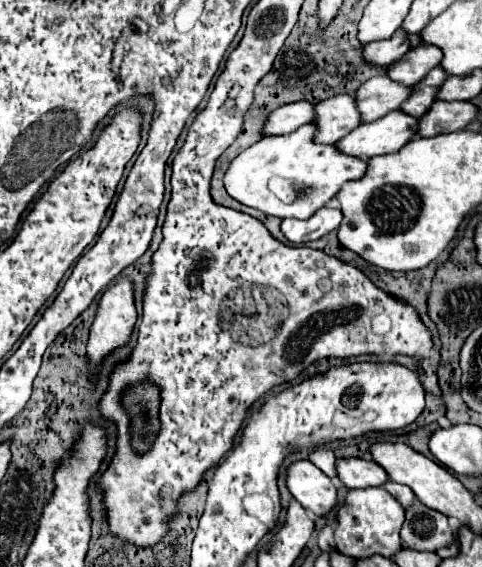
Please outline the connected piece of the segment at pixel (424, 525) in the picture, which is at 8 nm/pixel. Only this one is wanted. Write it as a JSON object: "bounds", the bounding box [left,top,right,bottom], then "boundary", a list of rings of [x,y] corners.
{"bounds":[400,500,454,550],"boundary":[[[414,500],[406,508],[406,520],[400,530],[402,542],[412,550],[438,550],[454,540],[448,518]]]}

